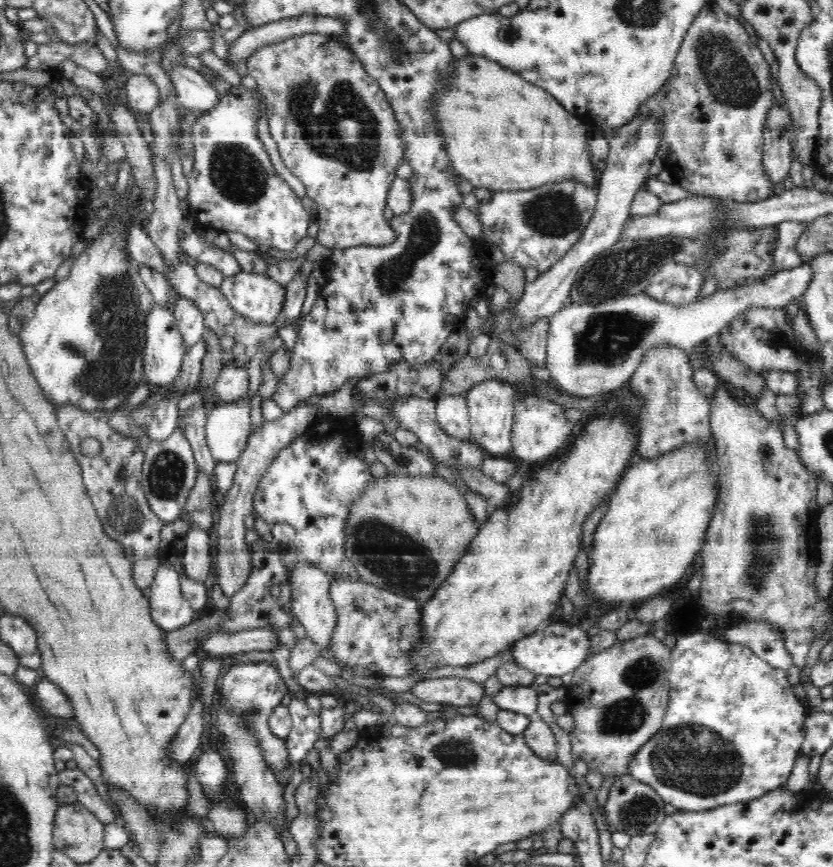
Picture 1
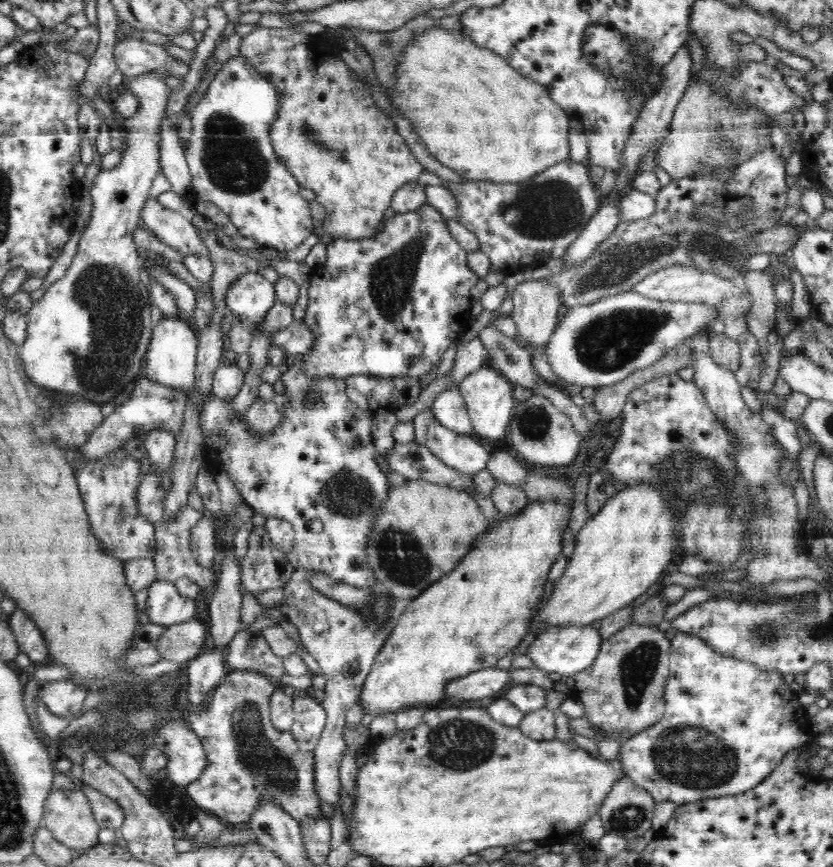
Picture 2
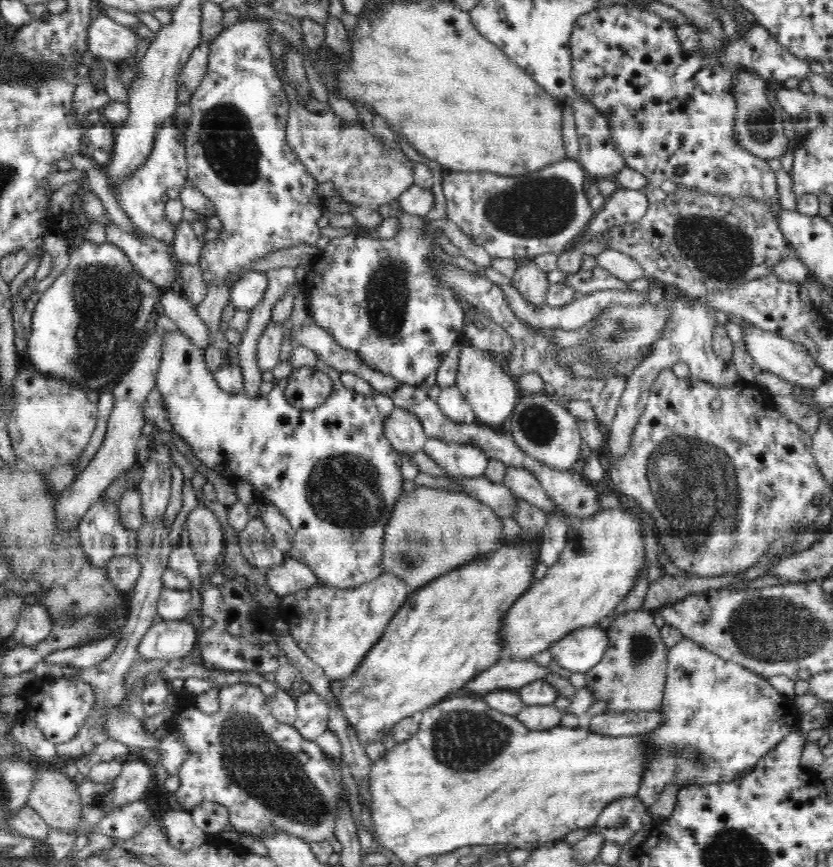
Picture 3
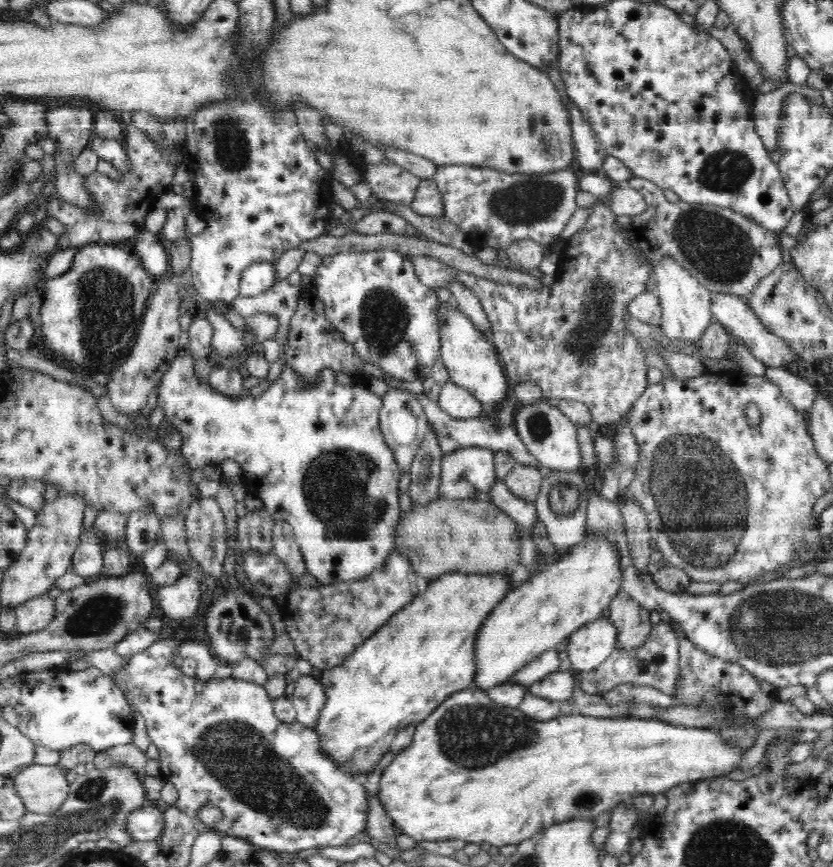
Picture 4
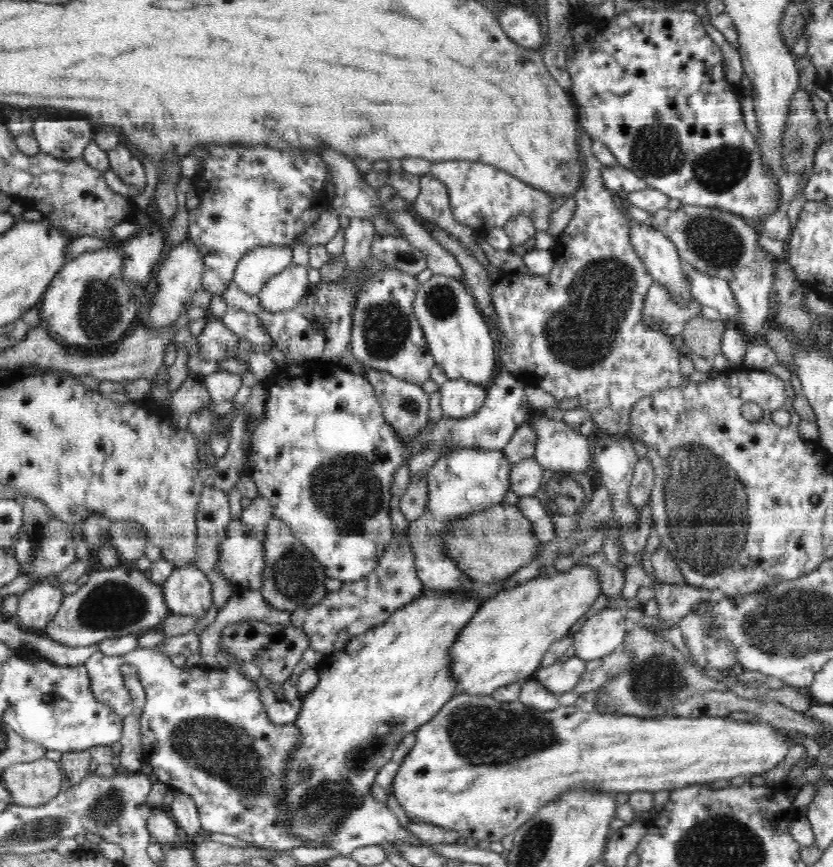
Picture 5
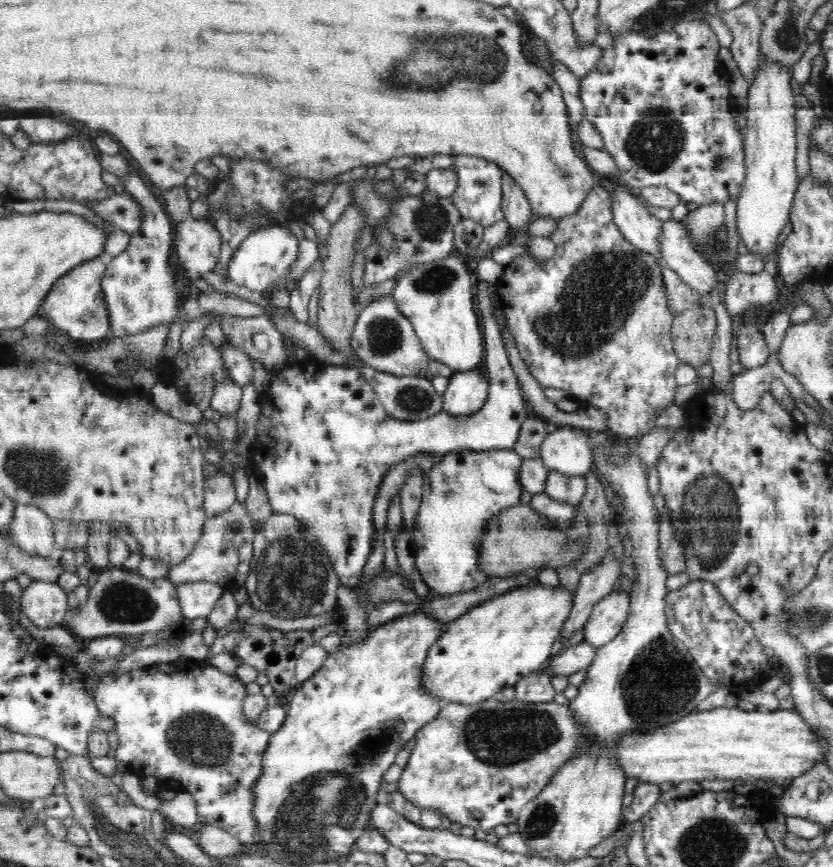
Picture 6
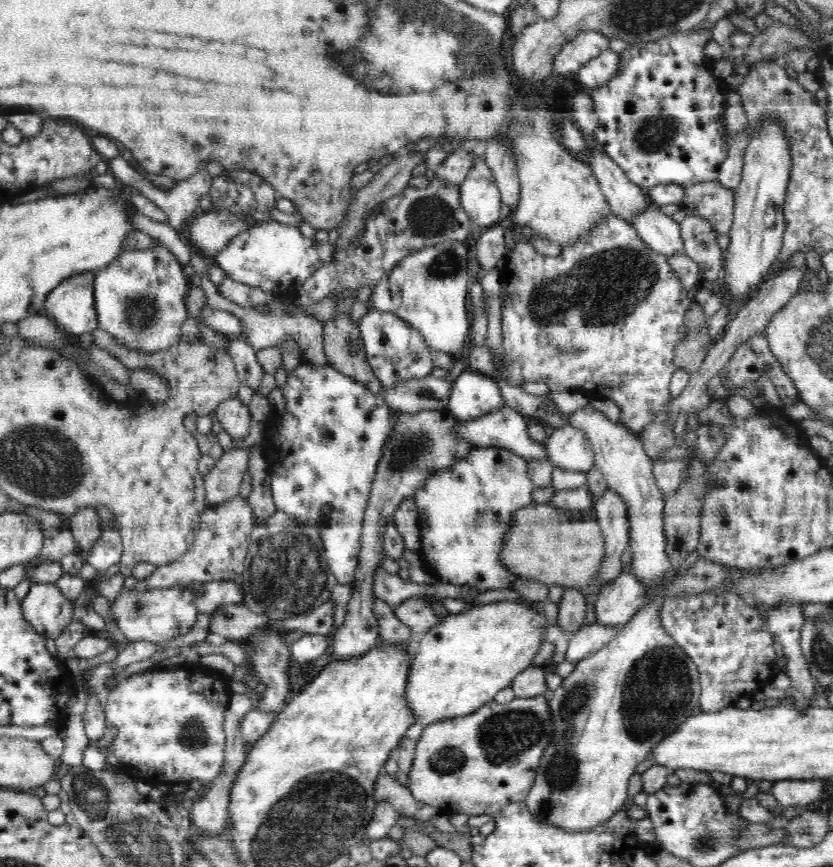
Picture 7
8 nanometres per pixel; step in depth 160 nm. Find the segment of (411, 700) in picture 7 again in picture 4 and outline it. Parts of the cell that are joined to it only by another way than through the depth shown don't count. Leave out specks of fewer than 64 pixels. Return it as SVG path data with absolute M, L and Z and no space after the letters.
M587 536L583 542L565 551L560 559L548 564L542 572L510 590L504 596L504 600L484 620L475 642L473 660L476 663L476 676L474 676L472 686L486 691L511 681L539 654L548 649L555 649L562 640L568 639L581 625L600 618L603 610L609 608L614 596L620 592L621 581L620 555L612 543L606 540L590 539L590 536Z

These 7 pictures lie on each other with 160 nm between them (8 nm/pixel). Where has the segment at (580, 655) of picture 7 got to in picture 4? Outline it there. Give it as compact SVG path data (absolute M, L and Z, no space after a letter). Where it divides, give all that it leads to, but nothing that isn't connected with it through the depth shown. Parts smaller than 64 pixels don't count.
M572 669L562 670L562 672L554 672L539 682L531 684L527 687L527 691L536 696L562 703L572 698L576 683L578 682L573 676Z

